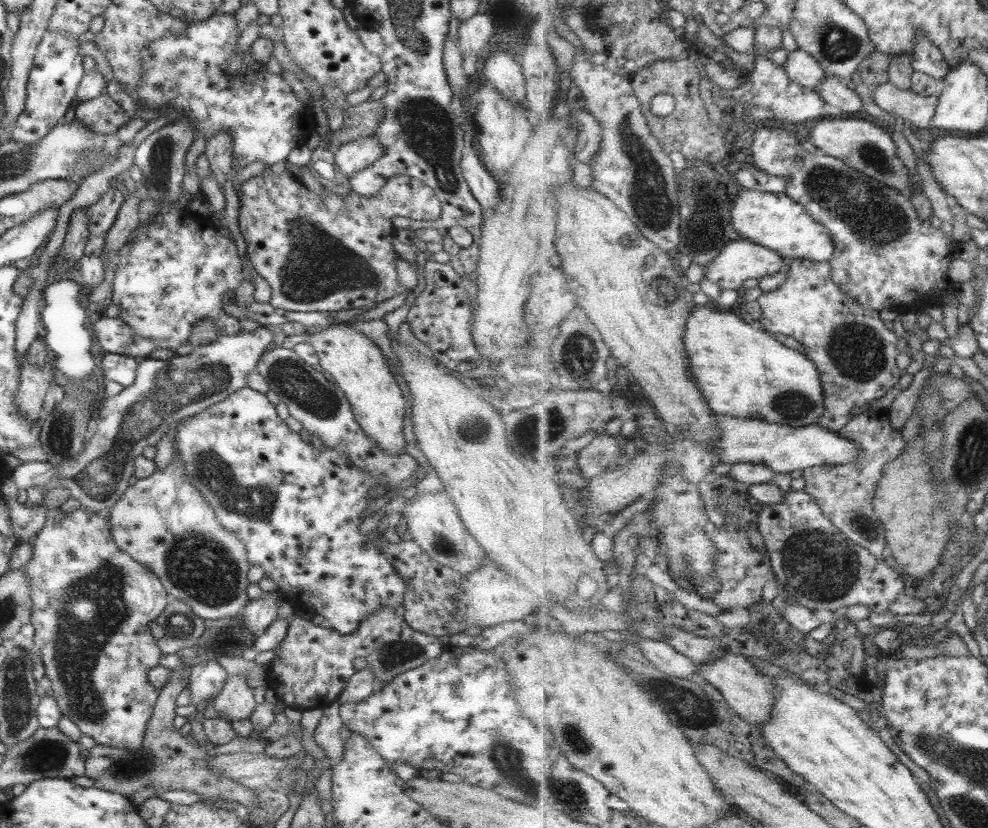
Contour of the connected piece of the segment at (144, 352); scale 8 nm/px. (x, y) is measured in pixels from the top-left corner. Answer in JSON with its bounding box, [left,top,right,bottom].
[93,316,156,357]

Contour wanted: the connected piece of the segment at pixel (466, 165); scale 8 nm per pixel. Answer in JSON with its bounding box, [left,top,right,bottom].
[460,154,499,210]

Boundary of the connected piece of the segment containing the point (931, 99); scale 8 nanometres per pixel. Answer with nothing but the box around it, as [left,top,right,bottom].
[872,81,938,128]

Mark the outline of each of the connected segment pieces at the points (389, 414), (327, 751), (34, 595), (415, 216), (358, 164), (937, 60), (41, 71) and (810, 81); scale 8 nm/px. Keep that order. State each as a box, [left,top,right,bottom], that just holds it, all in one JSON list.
[[307,324,405,457],[313,700,344,768],[20,507,169,752],[237,168,441,312],[333,137,382,180],[912,35,952,84],[10,31,83,145],[783,49,829,90]]

